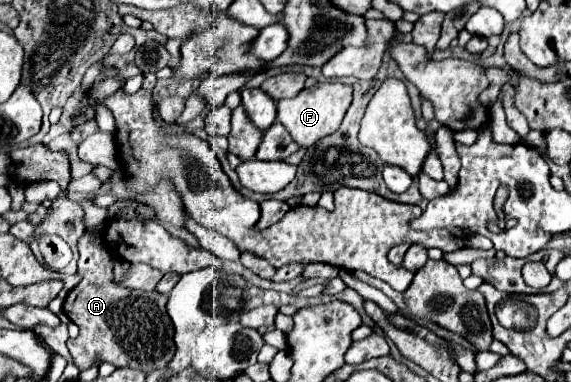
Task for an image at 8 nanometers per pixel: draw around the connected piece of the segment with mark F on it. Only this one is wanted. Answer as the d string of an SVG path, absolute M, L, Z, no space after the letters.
M317 83L313 87L303 89L299 95L291 99L277 101L277 121L291 133L291 137L301 147L311 147L319 139L335 133L345 117L345 111L349 109L353 99L353 87L343 83Z

